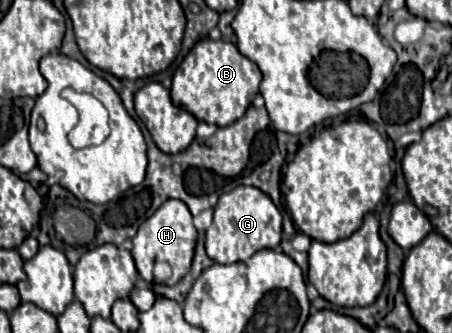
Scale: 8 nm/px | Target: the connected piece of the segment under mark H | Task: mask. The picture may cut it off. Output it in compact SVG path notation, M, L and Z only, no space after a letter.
M168 199L152 217L148 217L140 227L138 233L132 239L132 257L136 263L136 269L140 277L146 283L152 283L152 267L156 261L166 261L172 267L172 277L166 281L166 285L176 285L188 271L190 271L194 257L194 245L196 245L196 227L193 216L188 207L178 199Z

